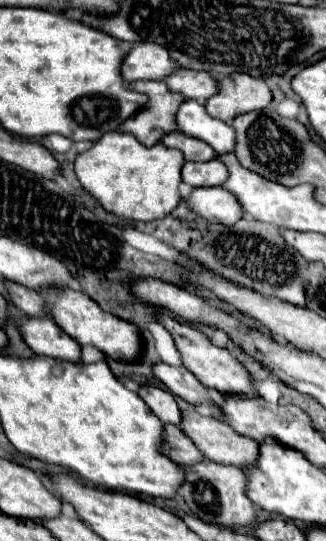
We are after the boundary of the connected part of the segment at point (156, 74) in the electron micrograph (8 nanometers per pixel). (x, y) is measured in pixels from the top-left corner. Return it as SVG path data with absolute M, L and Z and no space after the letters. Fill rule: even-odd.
M133 44L121 62L125 82L163 80L175 70L175 62L159 44Z

